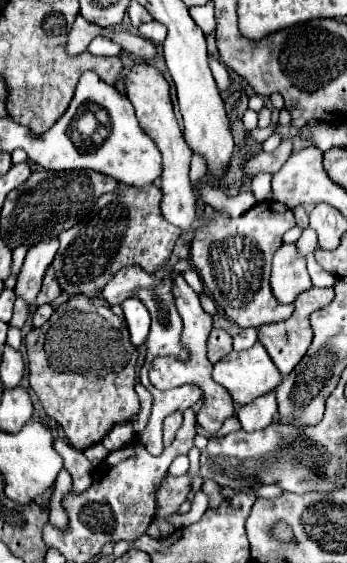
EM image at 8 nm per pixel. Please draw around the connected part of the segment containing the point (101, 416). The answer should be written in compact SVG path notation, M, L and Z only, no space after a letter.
M73 296L67 304L61 304L61 306L53 312L53 316L49 318L49 322L47 322L45 326L33 328L33 330L25 336L25 342L27 342L27 358L29 358L29 386L35 390L35 394L37 394L37 398L39 398L43 410L47 412L47 416L59 422L59 426L61 426L63 432L65 432L67 442L69 442L73 448L77 448L77 450L85 450L85 448L89 448L89 446L101 442L101 438L111 430L111 426L113 426L115 422L131 420L131 418L137 414L137 410L139 410L139 398L137 398L137 394L135 394L135 390L133 390L133 386L135 386L137 350L129 344L129 330L127 330L127 324L125 324L125 316L123 316L121 306L109 306L109 310L113 312L113 316L109 316L109 318L99 316L99 318L103 318L101 324L99 324L99 320L97 320L97 322L89 322L89 314L97 314L97 304L95 304L91 298L87 298L87 296Z

